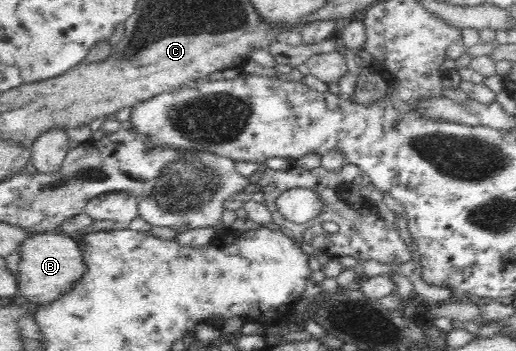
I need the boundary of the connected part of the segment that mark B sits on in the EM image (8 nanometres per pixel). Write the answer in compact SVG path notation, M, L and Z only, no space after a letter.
M62 232L30 234L19 246L17 252L20 253L17 269L19 300L26 301L35 307L56 302L71 286L76 284L85 271L78 238Z

